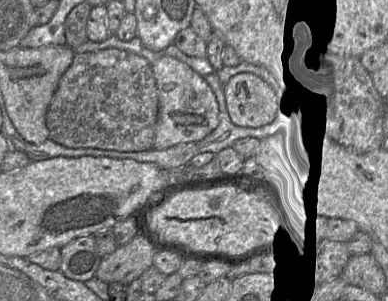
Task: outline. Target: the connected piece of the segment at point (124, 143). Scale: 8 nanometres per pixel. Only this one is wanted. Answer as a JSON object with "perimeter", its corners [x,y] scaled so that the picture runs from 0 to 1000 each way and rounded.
{"perimeter":[[[332,169],[196,179],[155,259],[119,379],[126,462],[175,492],[361,505],[394,492],[410,372],[389,213]]]}

